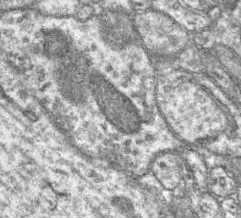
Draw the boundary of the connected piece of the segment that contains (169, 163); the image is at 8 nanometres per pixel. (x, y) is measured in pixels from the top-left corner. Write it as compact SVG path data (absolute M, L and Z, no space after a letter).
M163 152L152 161L150 172L155 175L164 189L177 191L175 195L182 195L182 161L178 152Z

